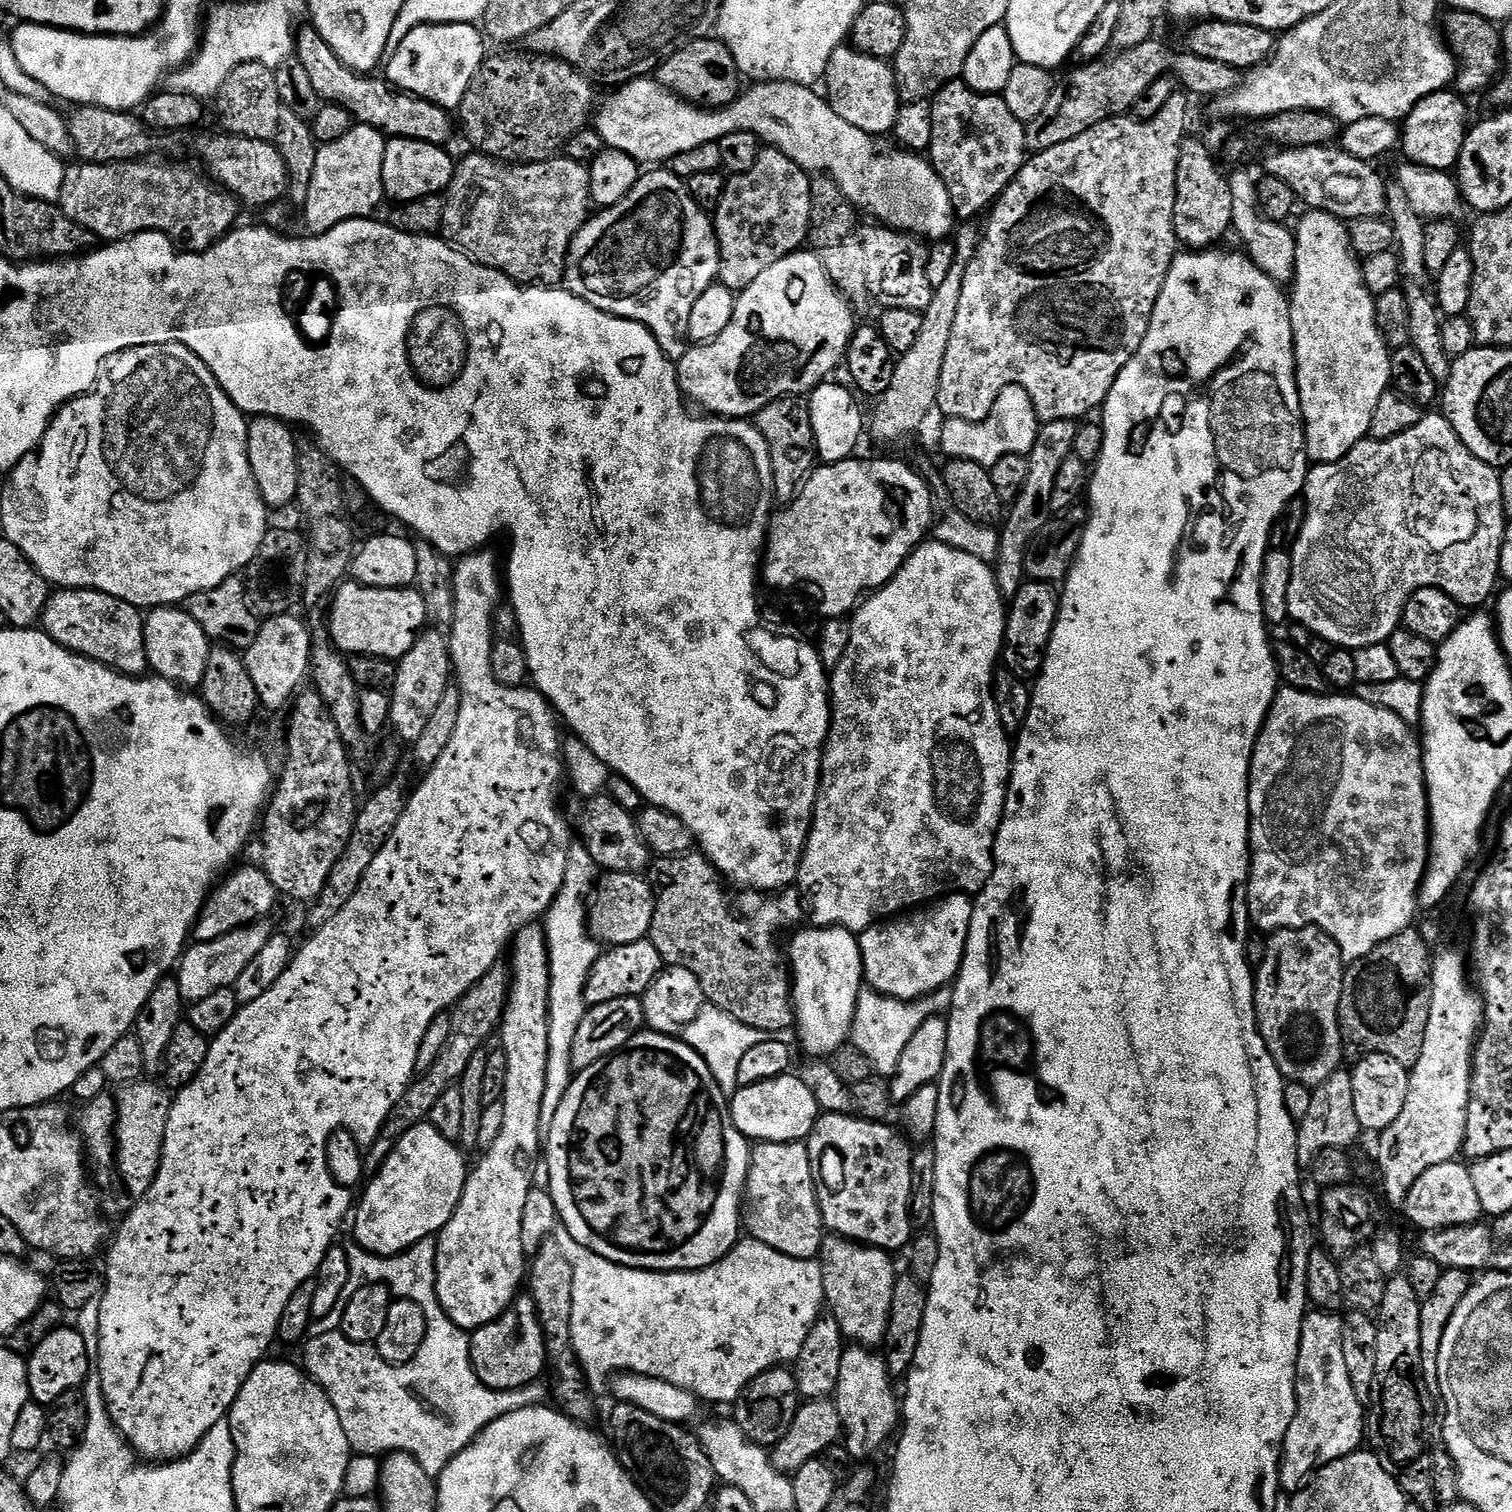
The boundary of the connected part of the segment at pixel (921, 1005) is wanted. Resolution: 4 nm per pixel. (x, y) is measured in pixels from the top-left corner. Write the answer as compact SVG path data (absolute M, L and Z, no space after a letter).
M939 988L931 996L923 996L921 1000L899 1000L893 996L884 996L881 992L861 991L856 1007L856 1017L852 1023L850 1044L870 1058L875 1075L890 1078L898 1070L898 1062L902 1058L902 1050L918 1034L918 1026L932 1016L947 1013L952 1007L952 988Z

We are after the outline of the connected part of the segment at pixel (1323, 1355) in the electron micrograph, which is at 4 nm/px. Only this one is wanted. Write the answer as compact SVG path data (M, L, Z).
M1319 1310L1309 1311L1304 1317L1302 1338L1300 1339L1300 1361L1296 1367L1296 1417L1284 1439L1284 1451L1280 1458L1280 1487L1285 1493L1295 1494L1302 1491L1306 1485L1312 1481L1312 1477L1315 1476L1320 1469L1338 1458L1349 1456L1351 1452L1357 1451L1357 1449L1363 1445L1360 1443L1364 1440L1364 1408L1360 1405L1360 1400L1362 1400L1361 1393L1357 1392L1356 1384L1350 1378L1350 1370L1346 1368L1346 1354L1344 1353L1344 1320L1341 1319L1339 1315L1331 1312L1321 1312Z

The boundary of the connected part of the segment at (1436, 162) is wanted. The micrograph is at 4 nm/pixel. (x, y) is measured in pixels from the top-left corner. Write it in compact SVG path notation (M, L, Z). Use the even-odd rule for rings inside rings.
M1452 90L1435 92L1422 98L1422 102L1418 102L1411 114L1402 121L1402 152L1404 148L1407 159L1413 164L1439 172L1455 169L1464 140L1468 137L1468 104L1465 97Z

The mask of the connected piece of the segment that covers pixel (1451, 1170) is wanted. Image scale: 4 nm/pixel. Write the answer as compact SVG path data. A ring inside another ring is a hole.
M1453 1162L1430 1166L1422 1178L1414 1184L1408 1195L1406 1211L1414 1223L1424 1232L1439 1232L1442 1228L1466 1226L1481 1219L1483 1208L1478 1190L1474 1186L1472 1169L1467 1163Z

